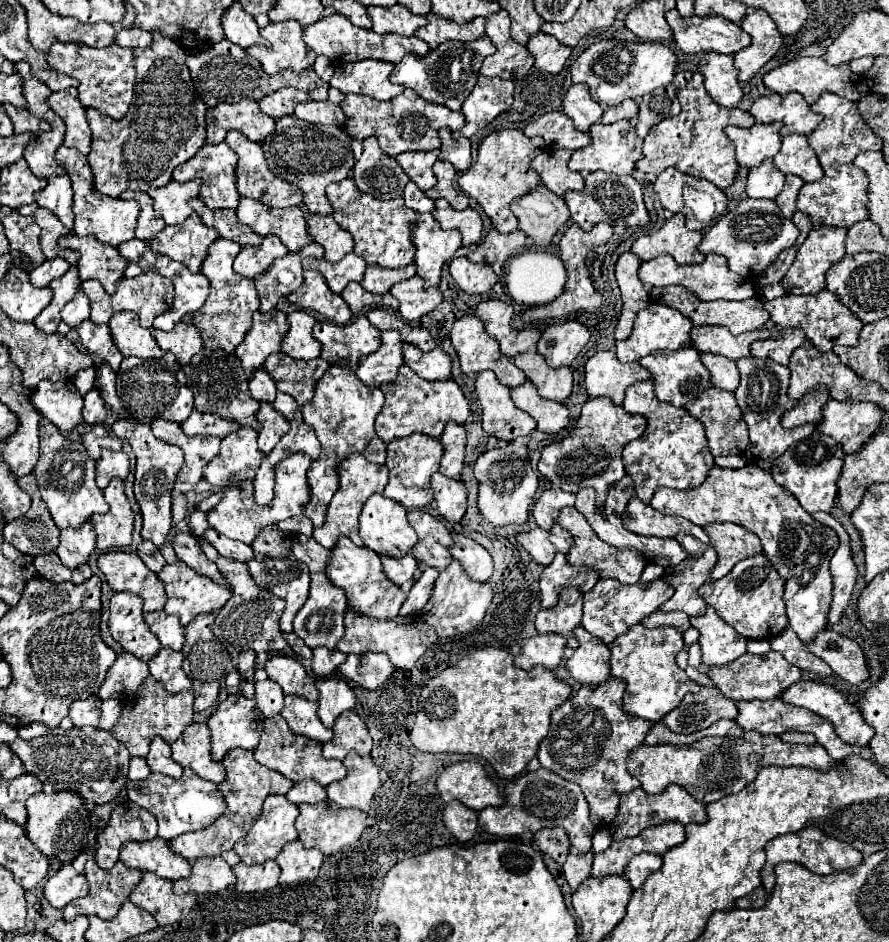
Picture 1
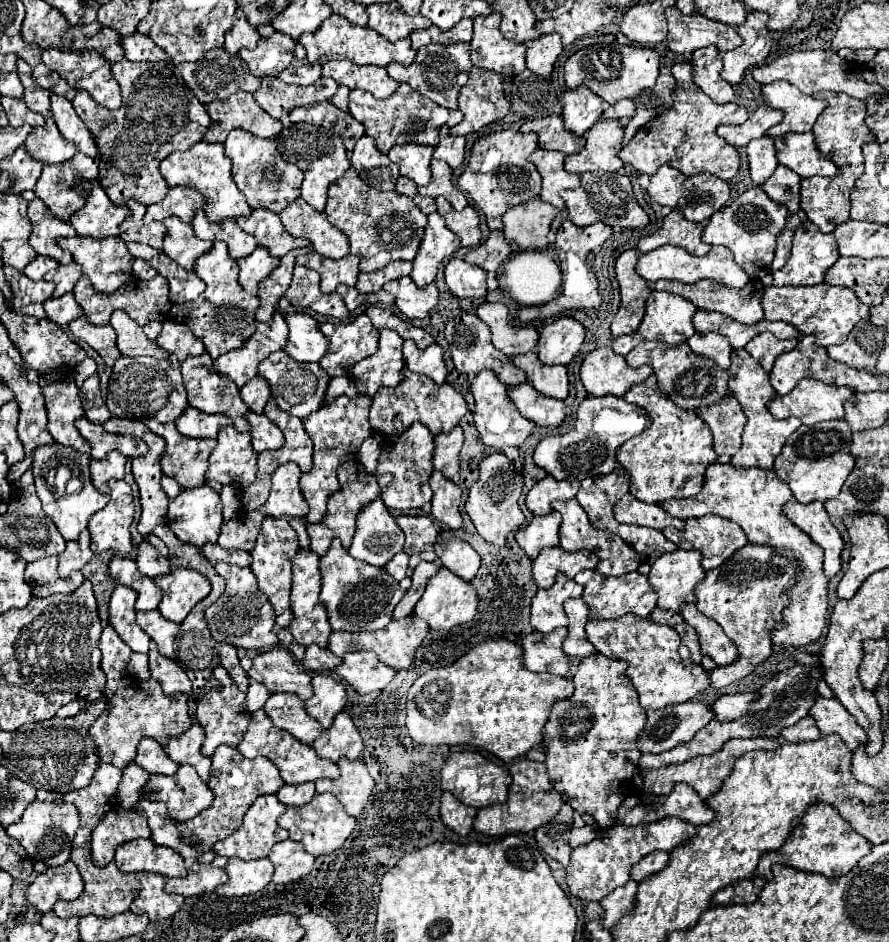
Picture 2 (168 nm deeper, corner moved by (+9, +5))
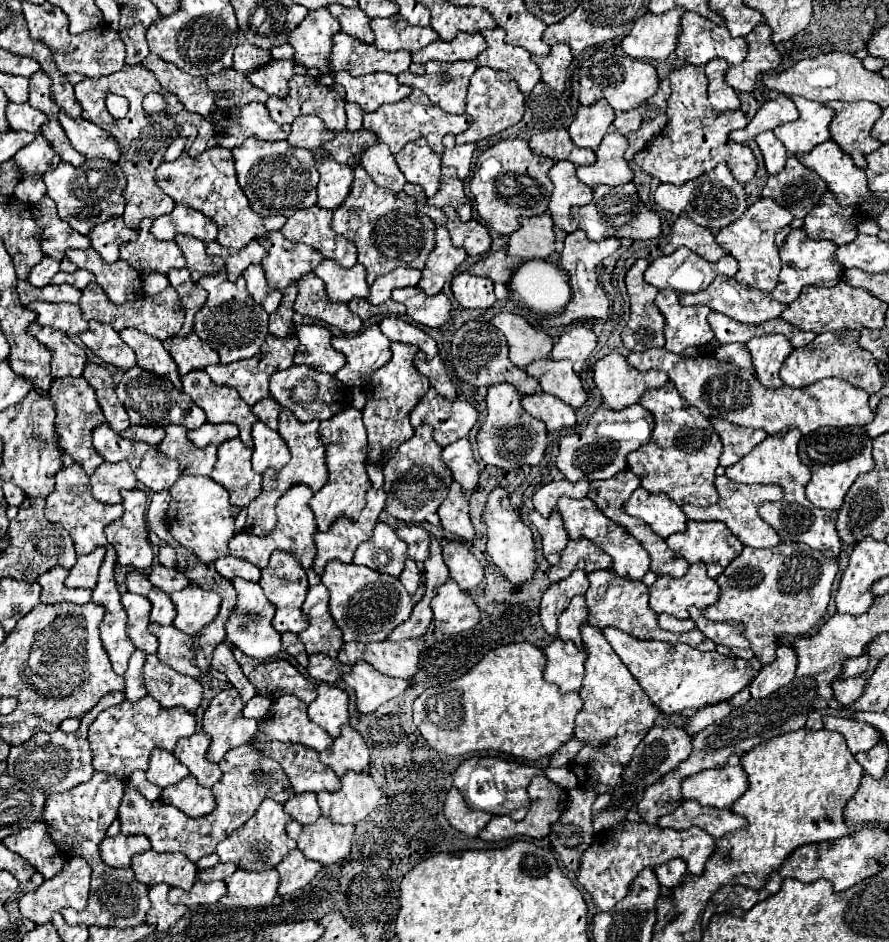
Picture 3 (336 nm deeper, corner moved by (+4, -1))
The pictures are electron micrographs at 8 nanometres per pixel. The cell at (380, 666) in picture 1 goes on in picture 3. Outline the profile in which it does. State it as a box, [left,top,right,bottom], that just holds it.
[343,661,409,713]

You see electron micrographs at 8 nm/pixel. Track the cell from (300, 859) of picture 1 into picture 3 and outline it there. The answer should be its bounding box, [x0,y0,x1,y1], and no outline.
[275,849,321,895]

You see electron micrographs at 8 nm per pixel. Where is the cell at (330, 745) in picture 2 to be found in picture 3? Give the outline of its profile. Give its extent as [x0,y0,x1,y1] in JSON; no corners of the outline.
[319,725,369,777]

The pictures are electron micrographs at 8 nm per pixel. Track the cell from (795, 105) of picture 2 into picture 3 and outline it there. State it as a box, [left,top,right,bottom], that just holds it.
[773,95,833,153]

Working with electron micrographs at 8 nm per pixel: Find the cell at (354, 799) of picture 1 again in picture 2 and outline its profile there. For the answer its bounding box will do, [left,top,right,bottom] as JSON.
[316,759,374,815]

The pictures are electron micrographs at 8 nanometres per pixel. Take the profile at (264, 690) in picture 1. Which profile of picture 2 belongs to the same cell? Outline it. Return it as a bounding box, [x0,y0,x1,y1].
[246,681,270,713]

